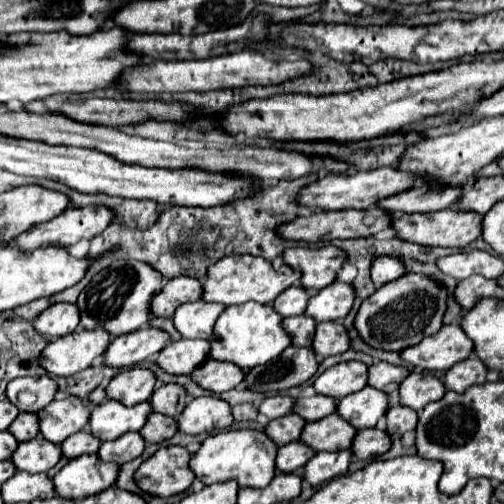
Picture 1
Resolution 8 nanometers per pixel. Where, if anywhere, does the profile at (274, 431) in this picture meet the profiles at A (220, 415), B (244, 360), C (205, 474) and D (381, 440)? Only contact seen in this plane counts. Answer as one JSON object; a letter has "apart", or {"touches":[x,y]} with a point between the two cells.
{"A":"apart","B":"apart","C":{"touches":[269,439]},"D":"apart"}

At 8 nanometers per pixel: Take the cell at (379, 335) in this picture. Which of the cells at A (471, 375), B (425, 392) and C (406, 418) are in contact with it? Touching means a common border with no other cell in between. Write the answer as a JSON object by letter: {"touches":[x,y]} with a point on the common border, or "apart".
{"A":"apart","B":"apart","C":"apart"}

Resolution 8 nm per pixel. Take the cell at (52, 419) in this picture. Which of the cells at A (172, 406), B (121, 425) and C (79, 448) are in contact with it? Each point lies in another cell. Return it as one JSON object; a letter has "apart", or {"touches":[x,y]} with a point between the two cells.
{"A":"apart","B":{"touches":[88,420]},"C":{"touches":[71,435]}}

